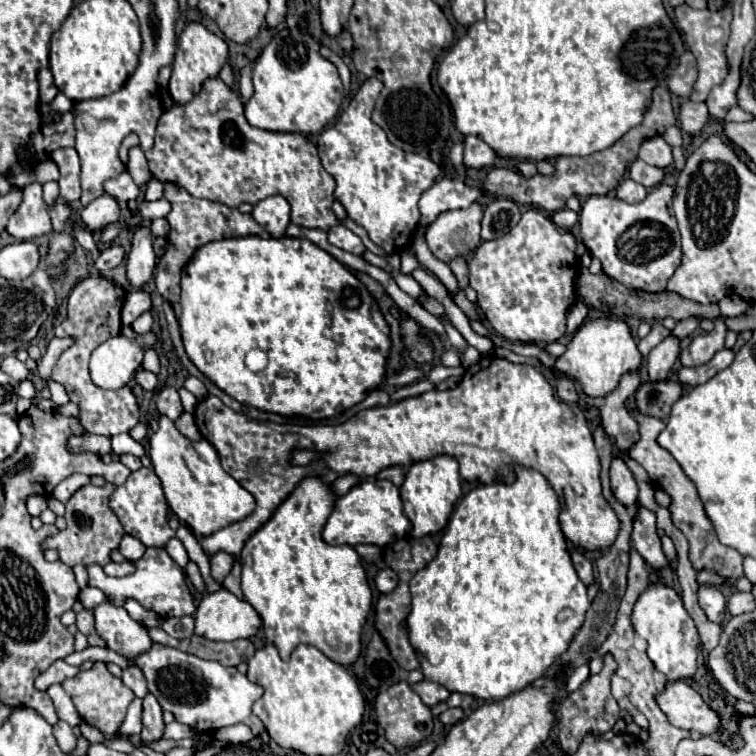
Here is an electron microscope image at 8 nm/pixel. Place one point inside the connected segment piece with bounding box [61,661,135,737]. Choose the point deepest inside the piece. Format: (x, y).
(101, 699)

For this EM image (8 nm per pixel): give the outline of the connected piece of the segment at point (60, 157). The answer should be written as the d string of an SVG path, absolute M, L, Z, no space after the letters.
M55 149L51 153L51 159L59 167L59 187L61 187L61 197L68 203L79 200L81 197L81 165L79 155L75 149Z

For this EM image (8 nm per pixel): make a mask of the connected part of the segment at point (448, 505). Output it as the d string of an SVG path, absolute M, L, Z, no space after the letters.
M439 455L429 461L413 463L405 475L405 483L401 485L403 511L413 525L409 535L425 537L439 533L447 525L459 497L461 497L461 477L459 477L459 465L453 457Z

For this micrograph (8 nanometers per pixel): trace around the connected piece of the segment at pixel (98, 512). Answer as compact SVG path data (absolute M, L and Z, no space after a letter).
M107 483L105 487L95 487L95 485L85 485L77 489L71 499L65 503L65 521L67 527L59 531L55 537L47 539L43 543L43 549L57 549L59 557L65 565L75 567L75 565L105 565L109 563L109 553L119 547L121 537L125 535L119 519L115 513L109 509L109 497L113 493L115 485Z

